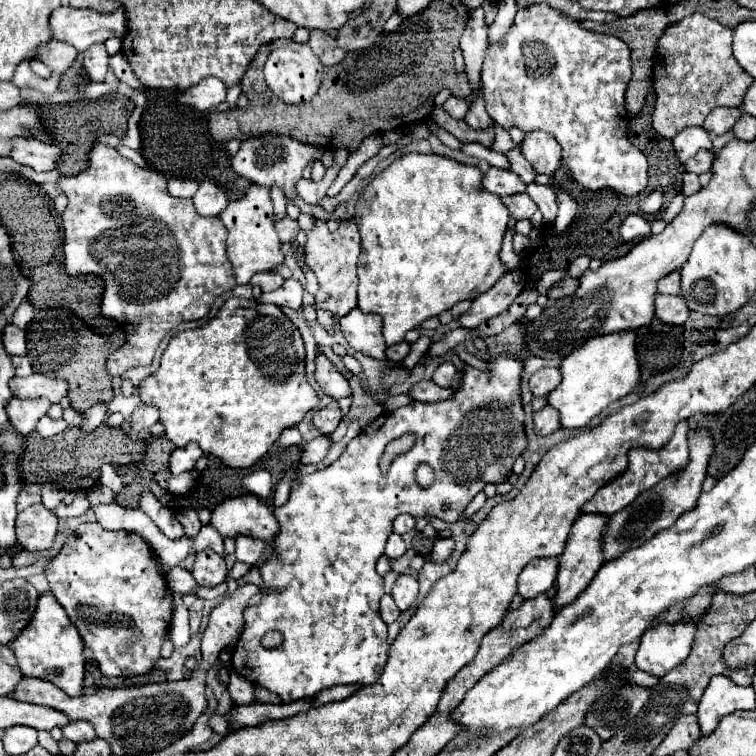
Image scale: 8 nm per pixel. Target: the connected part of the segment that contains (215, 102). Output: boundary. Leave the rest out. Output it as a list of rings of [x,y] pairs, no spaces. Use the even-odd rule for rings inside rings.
[[[206,77],[198,85],[182,91],[178,95],[178,101],[182,105],[190,105],[190,107],[194,107],[198,111],[216,109],[220,103],[224,103],[224,99],[226,99],[226,87],[216,77]]]

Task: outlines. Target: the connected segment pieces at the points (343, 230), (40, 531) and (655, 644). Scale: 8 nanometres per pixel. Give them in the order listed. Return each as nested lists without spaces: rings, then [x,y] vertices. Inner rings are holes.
[[[314,219],[314,227],[306,231],[306,263],[318,277],[318,293],[316,293],[316,307],[326,309],[338,317],[344,317],[350,313],[356,305],[356,289],[358,289],[358,279],[356,279],[356,263],[360,255],[360,235],[358,229],[352,221],[344,221],[334,233],[328,231],[324,219]]]
[[[28,507],[18,513],[16,537],[28,551],[44,551],[52,545],[58,529],[58,517],[46,507]]]
[[[704,615],[678,619],[674,623],[660,621],[650,627],[650,631],[640,639],[640,647],[636,651],[636,667],[662,677],[680,665],[690,655],[702,617]]]

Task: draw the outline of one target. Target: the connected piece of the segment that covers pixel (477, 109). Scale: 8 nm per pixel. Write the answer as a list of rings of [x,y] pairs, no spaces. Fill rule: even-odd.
[[[480,93],[480,99],[474,103],[474,107],[470,107],[464,121],[466,121],[466,125],[470,125],[476,131],[480,131],[480,129],[486,131],[492,125],[492,119],[486,115],[486,109],[484,109],[484,103],[482,103],[482,93]],[[480,123],[482,123],[482,127],[480,127]]]

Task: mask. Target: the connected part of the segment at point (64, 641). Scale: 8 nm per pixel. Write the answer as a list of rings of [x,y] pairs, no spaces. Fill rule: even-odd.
[[[48,591],[38,597],[38,605],[32,621],[20,631],[20,635],[10,643],[10,649],[16,655],[18,667],[24,677],[36,677],[44,681],[52,681],[56,687],[76,697],[82,693],[84,679],[84,643],[68,619],[66,611],[56,603],[56,597]]]

